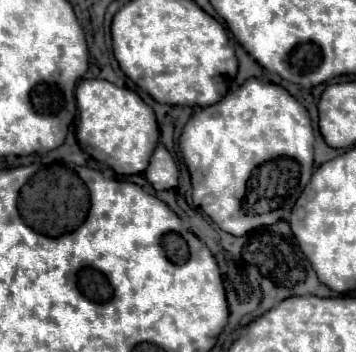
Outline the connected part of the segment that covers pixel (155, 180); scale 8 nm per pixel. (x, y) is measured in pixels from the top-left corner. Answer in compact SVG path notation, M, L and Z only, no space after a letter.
M158 144L158 148L154 150L144 176L154 190L170 190L178 184L178 168L162 144Z

